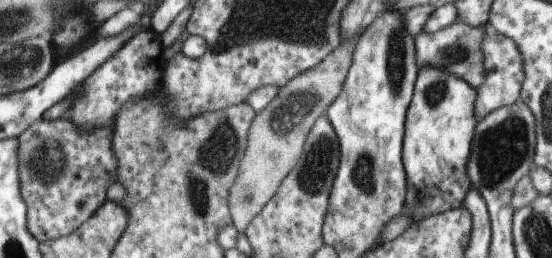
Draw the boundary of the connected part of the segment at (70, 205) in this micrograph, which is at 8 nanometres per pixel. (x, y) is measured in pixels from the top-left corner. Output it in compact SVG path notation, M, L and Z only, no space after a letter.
M68 115L56 120L42 118L19 136L21 191L29 206L29 230L40 242L72 234L105 204L110 184L119 178L119 158L113 145L114 135L115 126L114 130L86 132Z

